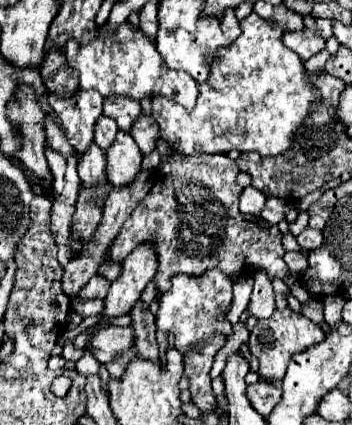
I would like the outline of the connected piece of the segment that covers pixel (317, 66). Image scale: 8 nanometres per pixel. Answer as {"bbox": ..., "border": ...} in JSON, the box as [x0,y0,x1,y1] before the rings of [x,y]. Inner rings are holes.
{"bbox":[304,50,330,74],"border":[[[322,50],[322,54],[316,54],[316,58],[310,58],[308,62],[304,62],[304,66],[306,66],[308,72],[312,72],[312,74],[320,74],[320,72],[324,70],[324,64],[326,64],[328,58],[330,58],[328,50]]]}

